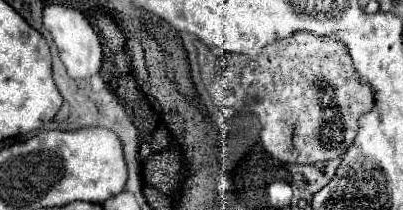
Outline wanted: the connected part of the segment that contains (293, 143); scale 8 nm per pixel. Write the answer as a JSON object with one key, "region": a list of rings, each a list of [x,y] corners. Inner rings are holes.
{"region":[[[299,31],[267,45],[257,57],[237,53],[215,55],[211,49],[201,51],[201,75],[213,101],[241,113],[255,113],[261,121],[261,143],[265,151],[283,163],[323,163],[343,157],[347,147],[355,141],[361,115],[375,107],[373,91],[367,83],[359,81],[359,73],[353,67],[351,55],[347,55],[345,43],[333,37],[317,37],[309,31]]]}

